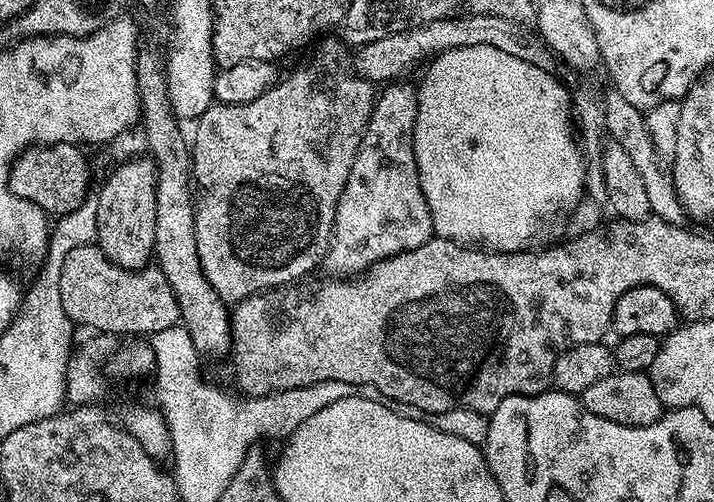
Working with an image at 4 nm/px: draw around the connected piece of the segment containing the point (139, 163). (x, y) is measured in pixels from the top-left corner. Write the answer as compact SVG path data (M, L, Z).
M147 155L137 160L128 160L120 164L104 180L100 196L95 197L97 204L97 232L95 243L114 262L123 268L141 269L153 259L154 253L154 220L156 218L156 161Z

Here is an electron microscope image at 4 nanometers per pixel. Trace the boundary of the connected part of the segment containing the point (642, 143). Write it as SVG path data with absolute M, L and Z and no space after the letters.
M611 86L605 88L606 90L603 89L602 92L602 99L607 135L615 144L622 146L622 150L626 150L626 154L630 154L630 162L634 162L634 166L638 166L638 174L642 174L642 182L646 182L646 195L650 198L652 215L671 224L680 224L685 219L686 213L684 207L680 205L676 187L672 184L671 171L665 165L664 168L660 165L663 163L658 159L656 148L648 133L645 113L641 109L630 106L630 102L626 102L626 98L622 98L622 94L618 94L616 88Z

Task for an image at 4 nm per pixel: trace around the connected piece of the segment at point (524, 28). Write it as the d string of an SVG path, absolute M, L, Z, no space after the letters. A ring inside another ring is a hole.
M466 14L438 18L438 22L426 22L426 26L402 30L398 34L386 34L386 38L359 45L355 49L354 71L364 80L372 81L373 85L384 86L399 81L403 77L400 75L410 71L415 64L423 65L446 50L462 46L494 46L494 50L503 50L514 58L522 58L522 62L530 62L530 66L538 66L543 72L552 72L554 68L551 46L528 24L519 24L494 14Z

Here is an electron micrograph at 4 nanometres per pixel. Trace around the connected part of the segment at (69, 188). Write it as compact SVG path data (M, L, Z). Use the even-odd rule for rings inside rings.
M45 144L21 152L8 170L8 191L34 202L49 217L59 218L77 210L88 192L88 160L75 144Z

